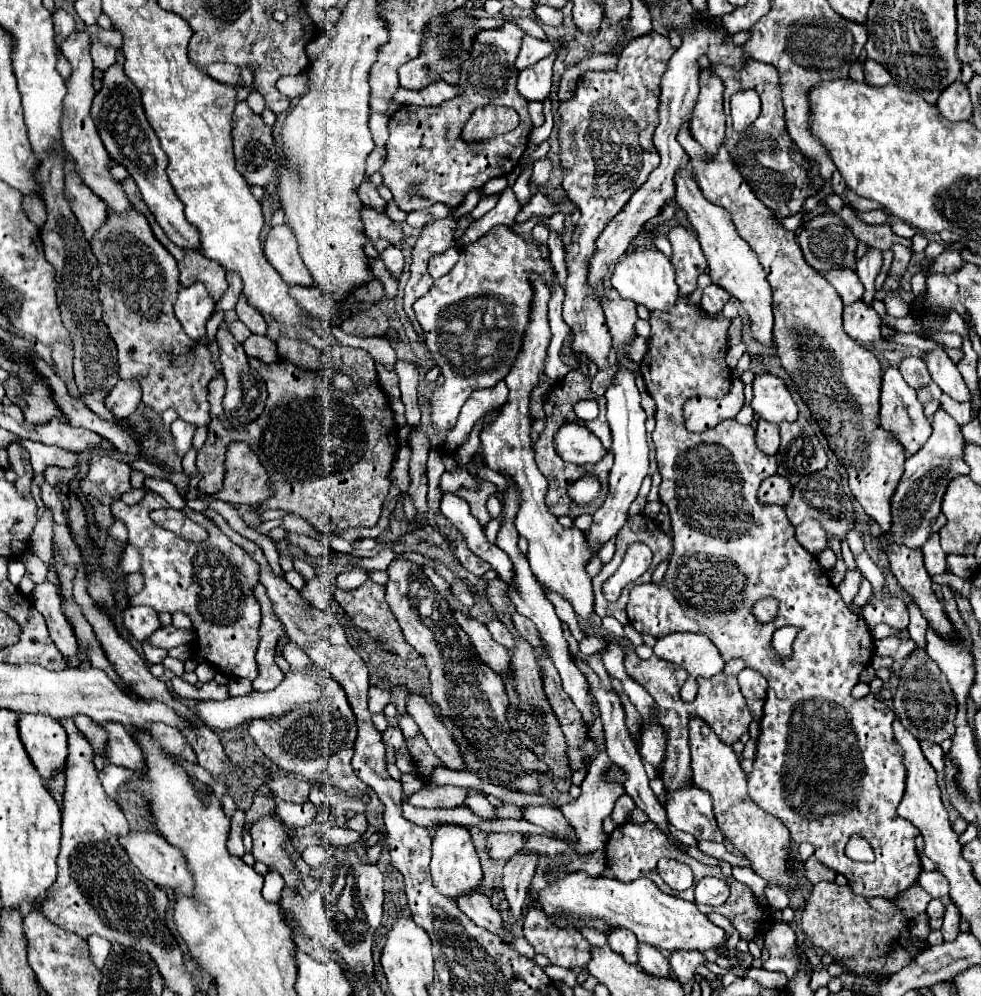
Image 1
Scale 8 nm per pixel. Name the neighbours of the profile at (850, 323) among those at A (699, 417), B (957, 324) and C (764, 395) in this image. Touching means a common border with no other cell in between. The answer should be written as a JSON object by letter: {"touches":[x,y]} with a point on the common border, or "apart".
{"A":"apart","B":"apart","C":"apart"}

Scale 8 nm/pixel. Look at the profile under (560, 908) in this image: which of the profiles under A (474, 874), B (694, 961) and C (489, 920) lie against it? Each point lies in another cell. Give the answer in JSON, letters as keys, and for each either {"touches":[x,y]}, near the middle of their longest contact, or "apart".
{"A":"apart","B":{"touches":[687,950]},"C":"apart"}

